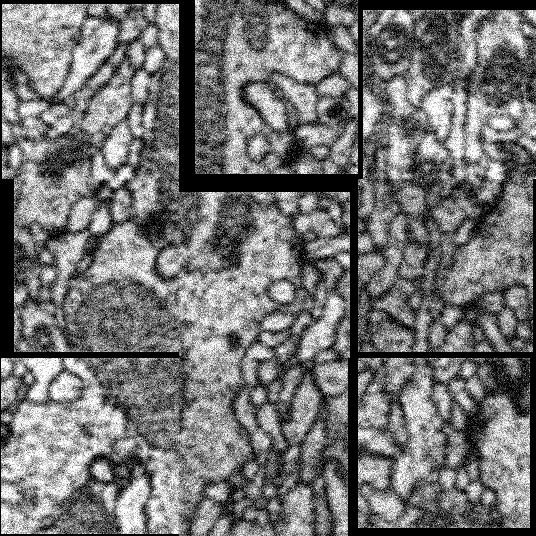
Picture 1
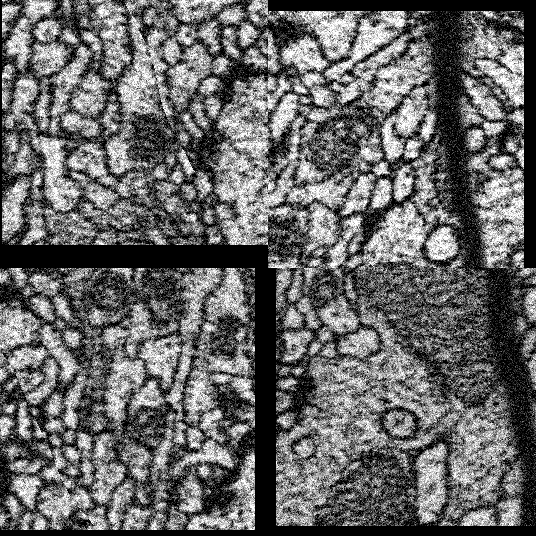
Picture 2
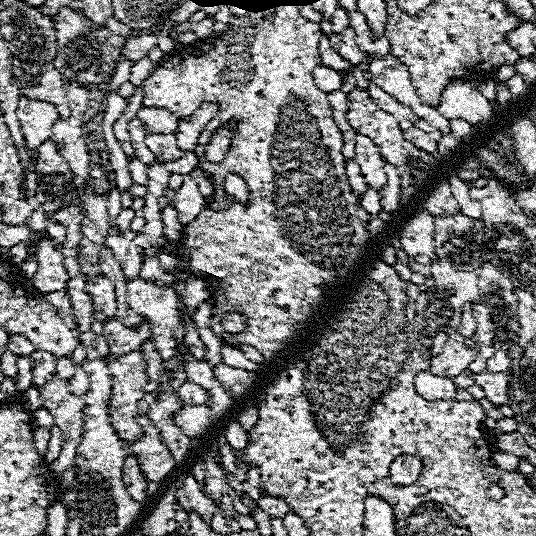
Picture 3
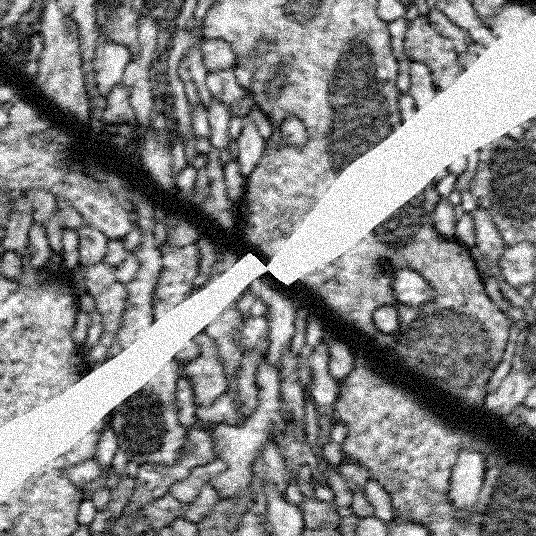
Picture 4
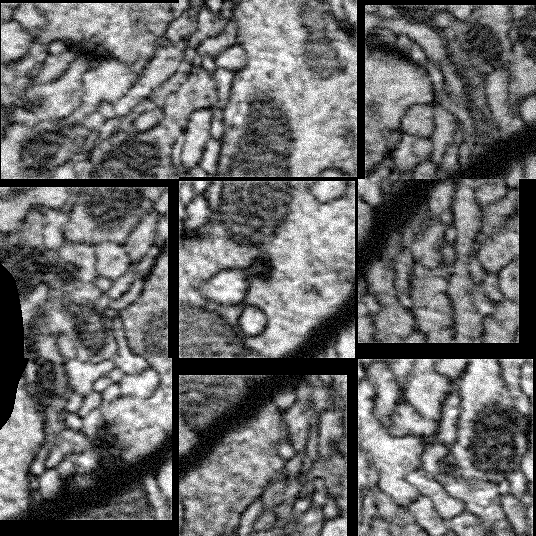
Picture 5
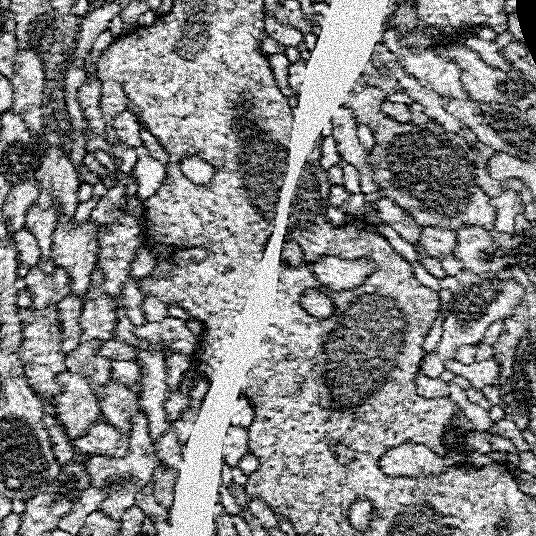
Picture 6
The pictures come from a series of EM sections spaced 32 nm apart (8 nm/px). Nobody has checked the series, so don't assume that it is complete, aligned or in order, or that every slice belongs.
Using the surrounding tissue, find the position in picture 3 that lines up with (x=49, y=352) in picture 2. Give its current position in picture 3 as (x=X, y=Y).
(x=137, y=115)

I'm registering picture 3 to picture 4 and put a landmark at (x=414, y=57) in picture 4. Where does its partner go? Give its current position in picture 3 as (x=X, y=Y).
(x=357, y=129)

